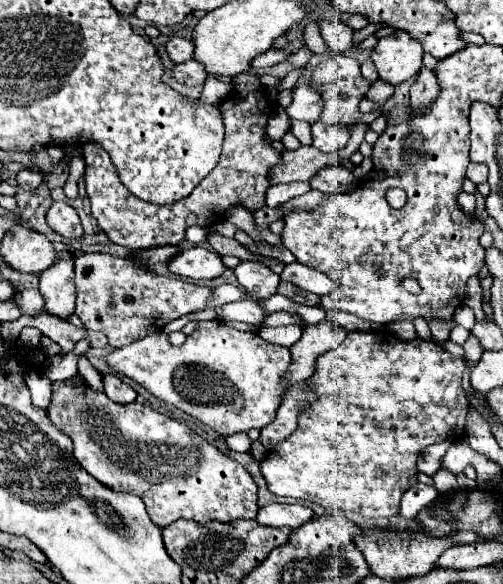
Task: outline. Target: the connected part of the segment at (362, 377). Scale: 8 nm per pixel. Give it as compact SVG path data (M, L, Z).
M380 328L380 330L372 330L372 332L348 332L346 340L342 344L338 344L334 350L322 354L316 360L316 372L310 380L318 400L300 414L298 420L298 428L292 436L288 436L284 442L280 442L260 464L262 468L262 476L270 488L272 494L276 496L288 496L288 498L296 498L296 500L310 500L316 502L320 506L324 506L326 510L344 510L344 512L356 512L362 514L366 518L380 518L380 516L394 516L398 514L400 508L400 498L402 494L416 484L416 462L418 456L432 444L444 442L444 440L458 440L464 434L464 420L468 414L468 400L464 396L464 390L460 386L462 380L462 370L464 370L464 358L452 356L450 352L446 352L442 346L434 344L434 342L426 342L426 340L414 340L414 342L402 342L396 336L390 334L390 330Z

